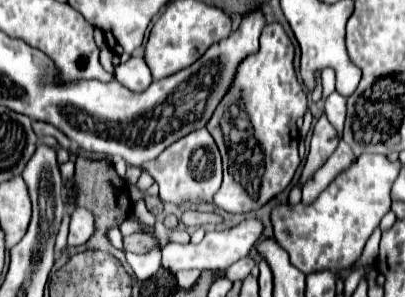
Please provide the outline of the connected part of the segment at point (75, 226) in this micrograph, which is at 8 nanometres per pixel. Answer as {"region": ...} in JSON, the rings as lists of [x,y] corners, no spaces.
{"region":[[[76,209],[70,217],[70,233],[68,233],[68,247],[82,245],[94,233],[94,217],[86,209]]]}

